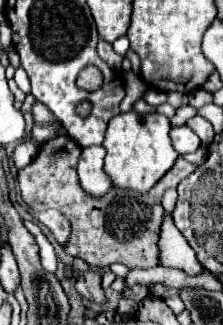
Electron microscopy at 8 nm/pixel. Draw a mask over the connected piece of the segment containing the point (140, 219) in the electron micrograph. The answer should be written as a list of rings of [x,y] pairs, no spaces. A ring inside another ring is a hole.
[[[55,137],[47,141],[31,165],[19,171],[17,183],[21,189],[21,199],[33,209],[57,209],[71,223],[71,235],[63,251],[71,257],[81,257],[91,267],[109,267],[111,263],[123,263],[129,269],[147,269],[159,265],[159,235],[163,223],[161,197],[167,189],[177,187],[187,175],[195,171],[195,165],[187,163],[183,157],[175,161],[171,171],[167,171],[161,181],[147,193],[137,193],[129,189],[113,187],[103,197],[91,197],[81,189],[77,179],[77,159],[81,147],[73,143],[71,137]]]

